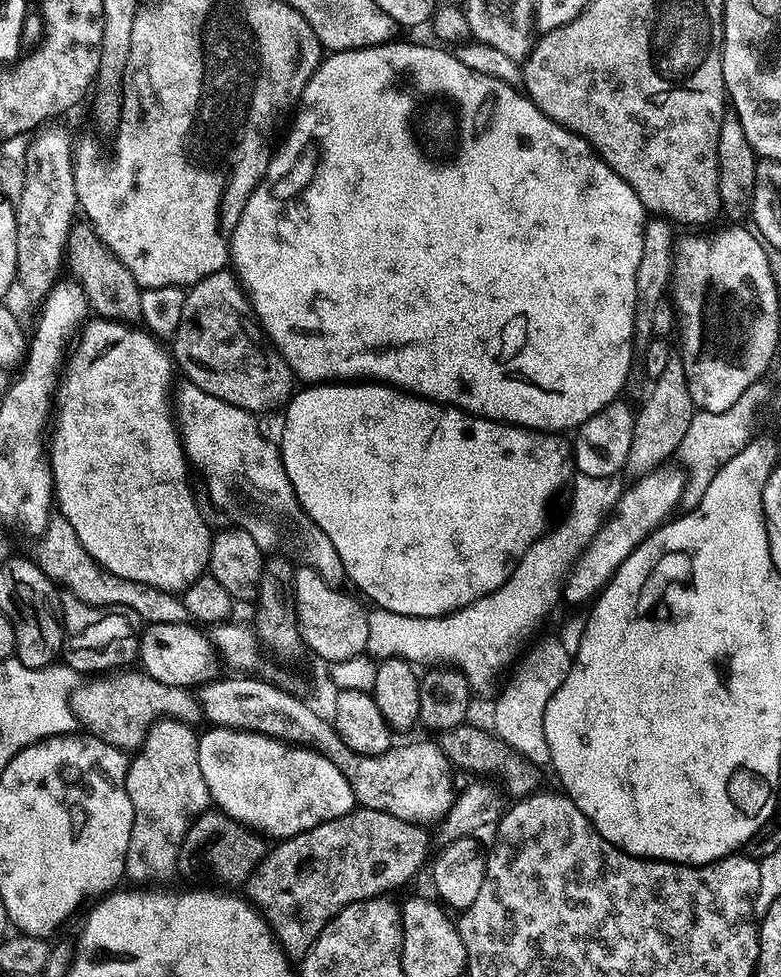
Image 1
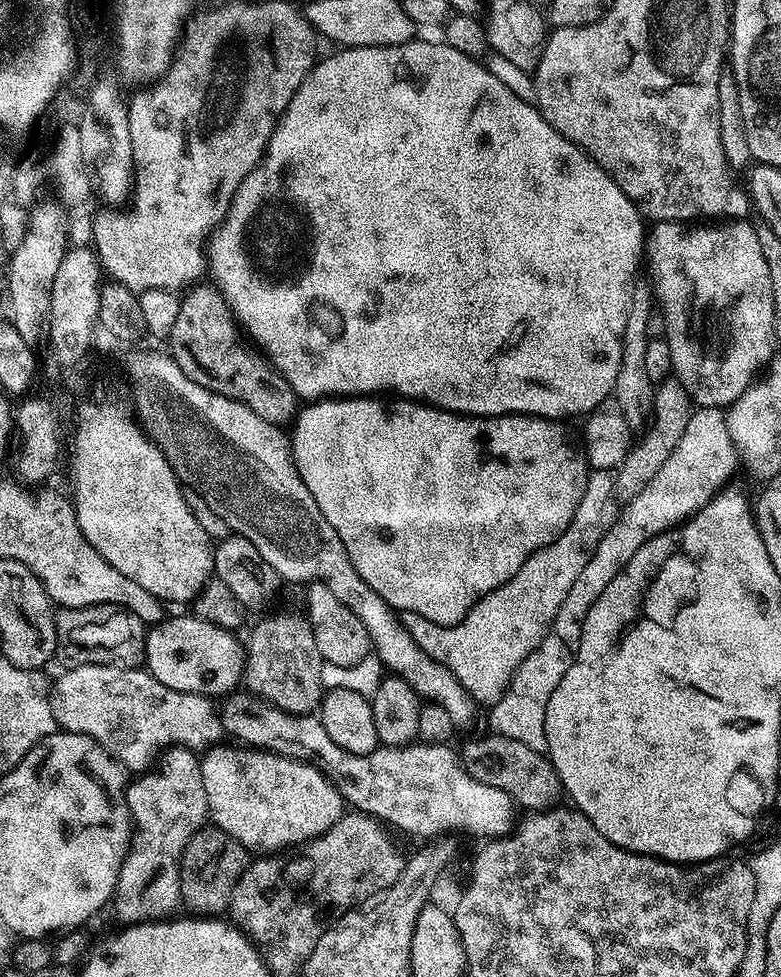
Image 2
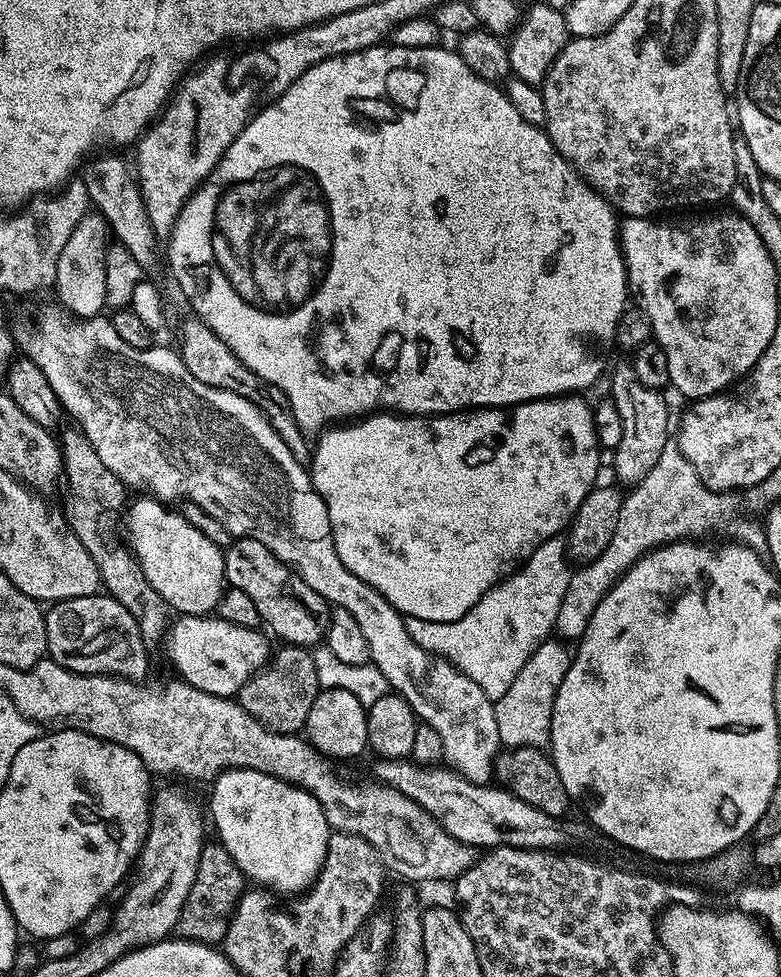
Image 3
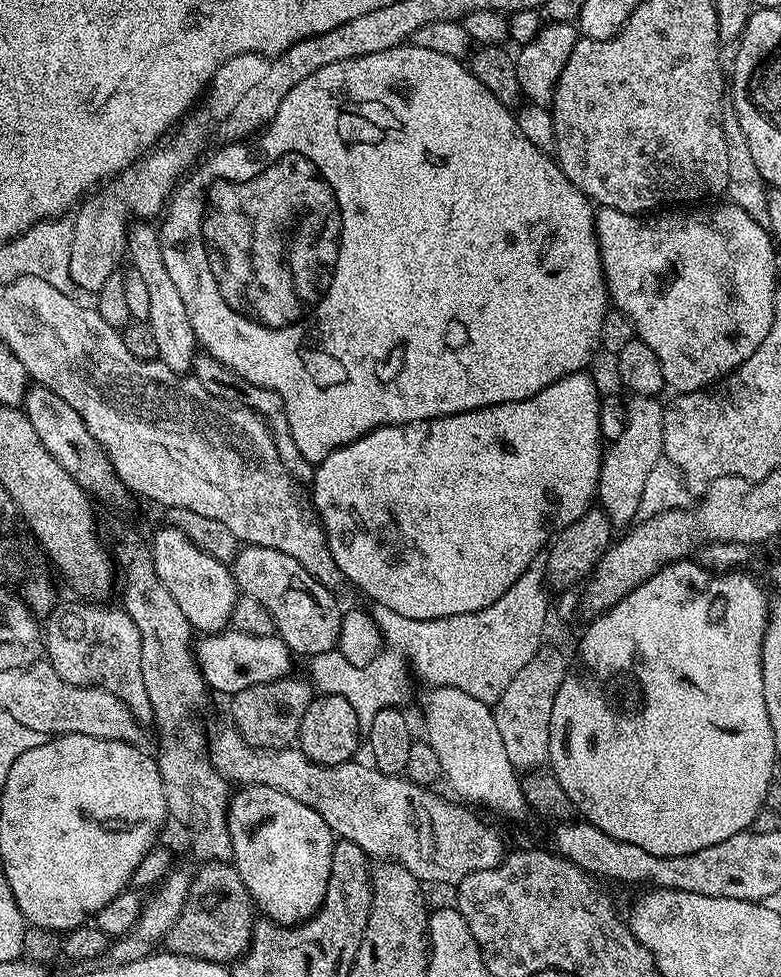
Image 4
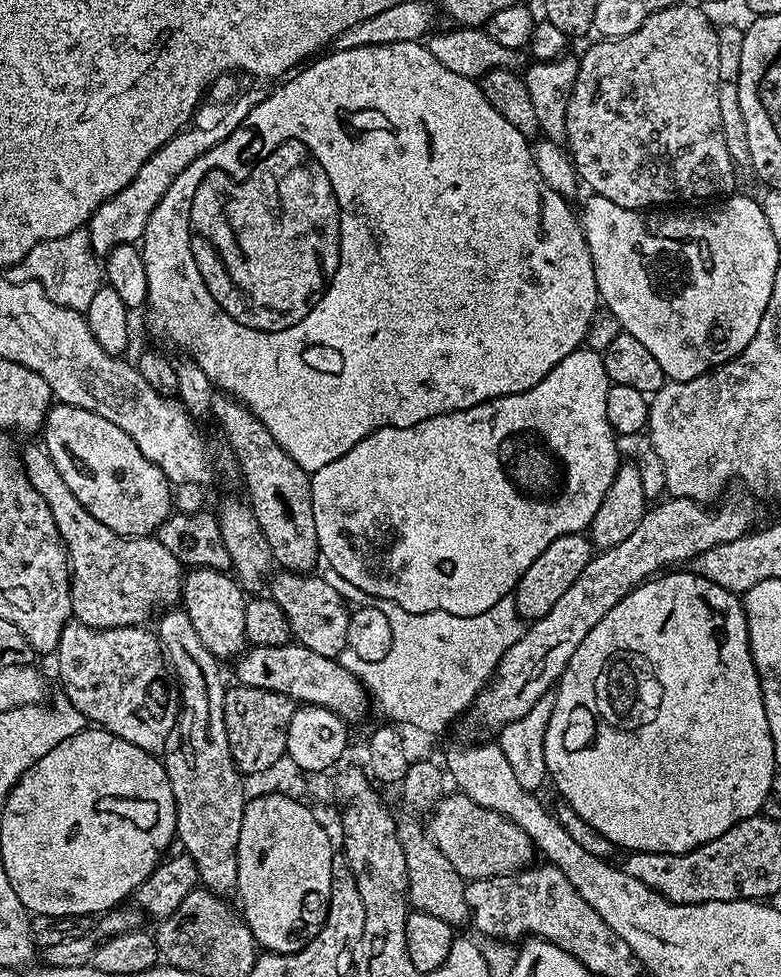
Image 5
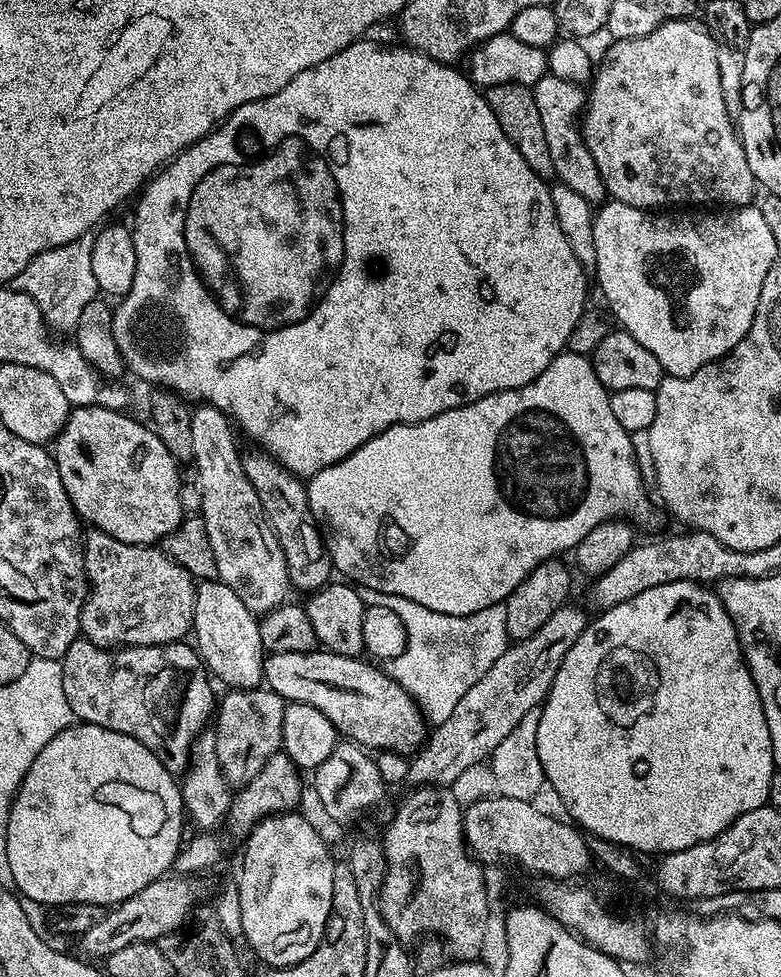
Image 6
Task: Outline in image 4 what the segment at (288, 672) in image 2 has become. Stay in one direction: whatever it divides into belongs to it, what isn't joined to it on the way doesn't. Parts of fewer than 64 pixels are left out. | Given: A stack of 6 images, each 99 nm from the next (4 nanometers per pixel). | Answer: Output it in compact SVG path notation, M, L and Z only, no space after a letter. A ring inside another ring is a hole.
M289 674L282 680L255 684L231 697L233 720L231 723L251 748L291 748L297 743L302 718L306 718L306 710L314 699L313 685L307 679L304 680L299 680L296 674Z

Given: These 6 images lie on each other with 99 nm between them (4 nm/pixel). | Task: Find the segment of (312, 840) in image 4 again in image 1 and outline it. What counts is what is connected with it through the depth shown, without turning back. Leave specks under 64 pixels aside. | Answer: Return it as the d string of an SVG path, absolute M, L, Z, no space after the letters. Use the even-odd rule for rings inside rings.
M212 726L207 730L209 732L201 731L198 736L198 766L202 770L202 778L206 778L211 803L230 818L265 837L296 836L322 822L342 818L342 814L357 807L354 790L350 790L350 782L342 778L342 770L338 770L338 766L334 766L330 758L315 752L313 748L284 744L269 736L233 728Z

